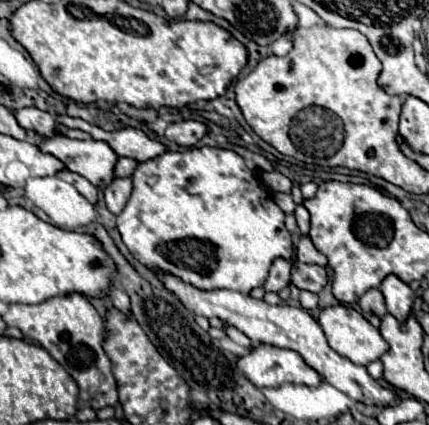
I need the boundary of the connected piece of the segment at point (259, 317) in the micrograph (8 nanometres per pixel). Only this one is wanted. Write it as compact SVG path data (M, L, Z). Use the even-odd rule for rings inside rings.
M152 271L152 275L170 291L174 293L182 305L192 311L194 315L204 315L204 317L218 317L222 319L226 325L232 325L236 329L240 329L246 337L250 337L250 341L256 343L268 343L280 349L290 349L296 351L298 355L302 355L302 359L316 369L330 385L334 385L338 391L346 393L348 397L362 401L366 405L394 405L398 401L398 397L394 395L394 391L390 387L382 387L378 381L374 381L366 367L356 365L344 357L340 357L326 341L324 331L320 329L320 325L304 311L298 307L290 307L290 305L268 305L264 299L254 299L250 295L238 293L238 291L228 291L228 289L212 289L212 291L202 291L186 281L182 281L180 277L166 273L166 271Z

